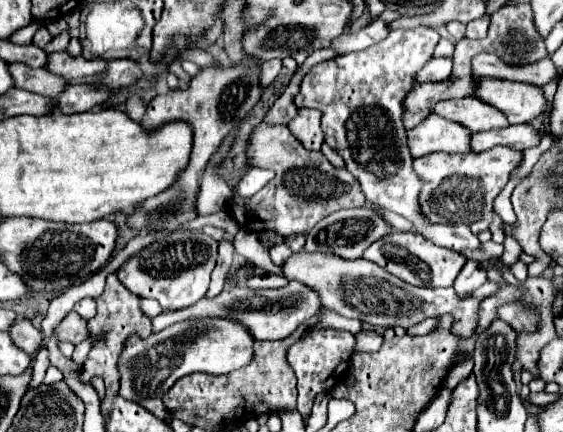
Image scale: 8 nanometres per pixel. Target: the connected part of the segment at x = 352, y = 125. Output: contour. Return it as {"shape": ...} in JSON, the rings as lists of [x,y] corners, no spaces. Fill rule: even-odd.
{"shape":[[[426,26],[414,28],[414,30],[394,30],[390,36],[362,52],[350,52],[342,54],[334,60],[328,60],[324,64],[314,66],[310,74],[300,84],[300,92],[294,98],[298,108],[318,108],[322,116],[322,130],[324,130],[324,140],[344,158],[346,168],[358,178],[362,184],[362,192],[366,194],[366,200],[374,206],[392,210],[404,218],[408,218],[416,232],[422,234],[426,240],[434,242],[436,246],[444,246],[450,250],[462,250],[462,248],[478,248],[480,242],[478,238],[470,232],[468,226],[450,226],[450,224],[430,224],[430,220],[424,216],[420,208],[420,190],[422,190],[422,178],[414,174],[412,168],[412,154],[408,148],[408,138],[406,138],[406,128],[404,128],[404,98],[406,94],[418,84],[416,74],[418,70],[432,58],[434,46],[438,44],[440,34],[436,30],[430,30]]]}

